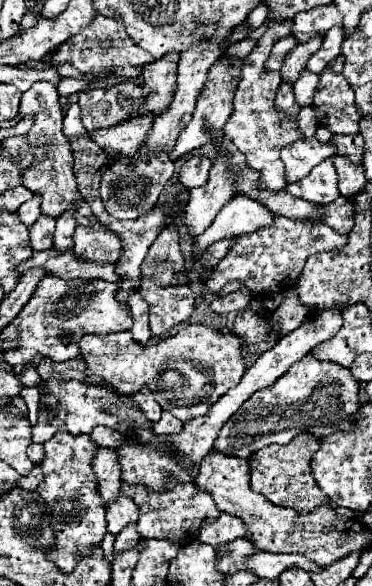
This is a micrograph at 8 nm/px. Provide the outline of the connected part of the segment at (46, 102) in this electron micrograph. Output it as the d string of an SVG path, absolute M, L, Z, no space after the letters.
M36 82L28 92L22 94L22 102L20 102L20 116L26 114L34 114L36 122L32 126L32 130L28 132L30 144L34 146L34 166L26 172L24 178L24 186L28 190L32 190L34 194L42 196L42 204L40 210L44 216L50 218L58 218L62 216L66 210L74 208L74 218L78 226L84 228L92 228L94 220L90 214L90 206L86 206L86 202L82 200L82 196L76 190L76 182L74 182L74 172L70 170L70 162L72 162L72 154L70 154L70 142L66 142L66 138L62 138L62 108L58 104L58 92L54 88L54 84L50 82Z

